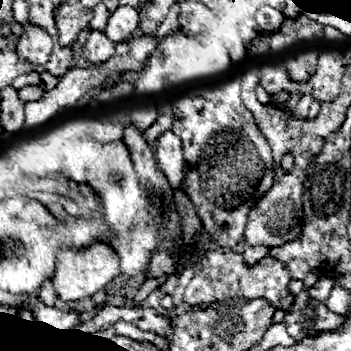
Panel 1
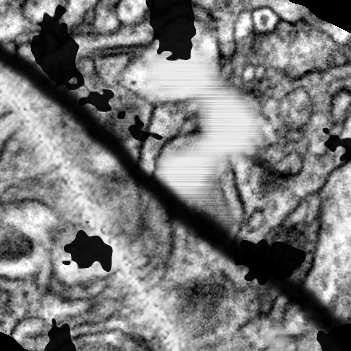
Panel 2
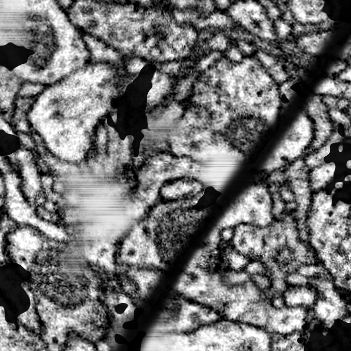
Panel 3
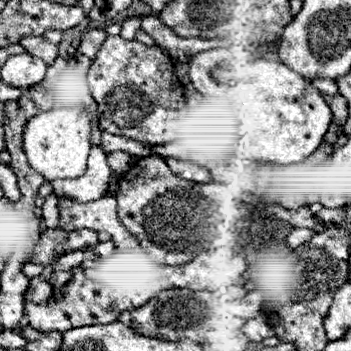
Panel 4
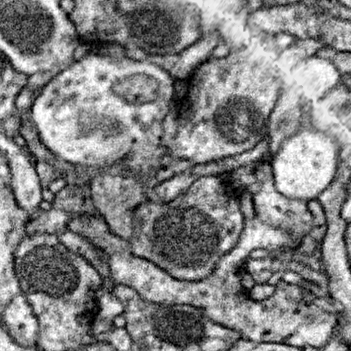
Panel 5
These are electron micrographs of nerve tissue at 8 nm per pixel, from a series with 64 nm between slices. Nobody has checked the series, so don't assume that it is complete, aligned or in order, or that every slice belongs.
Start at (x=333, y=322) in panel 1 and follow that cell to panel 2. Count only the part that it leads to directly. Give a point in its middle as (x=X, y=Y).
(x=294, y=323)

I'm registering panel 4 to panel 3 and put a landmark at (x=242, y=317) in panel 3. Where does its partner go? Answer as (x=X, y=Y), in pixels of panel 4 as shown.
(x=94, y=316)

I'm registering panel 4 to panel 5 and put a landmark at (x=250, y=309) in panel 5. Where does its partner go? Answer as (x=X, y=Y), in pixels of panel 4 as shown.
(x=110, y=293)

